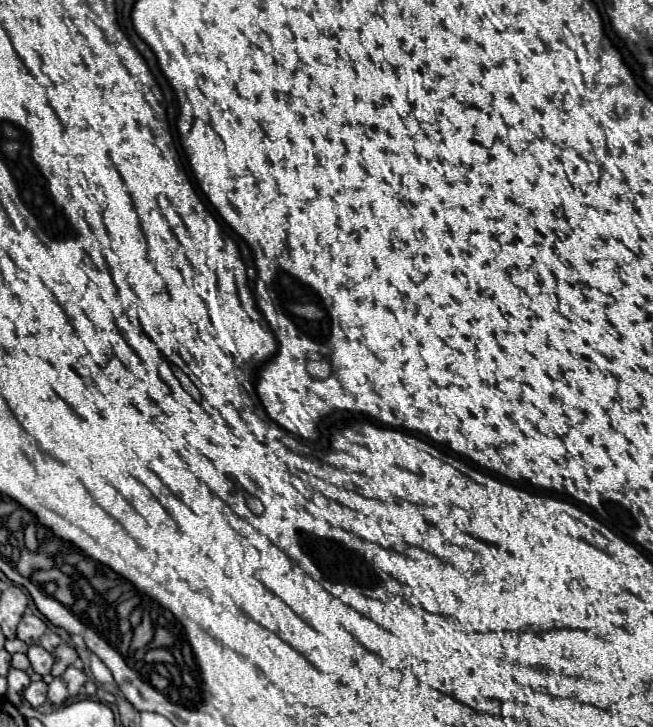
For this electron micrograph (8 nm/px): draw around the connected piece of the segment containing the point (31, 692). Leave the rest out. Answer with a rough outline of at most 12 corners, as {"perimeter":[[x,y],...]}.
{"perimeter":[[42,680],[24,690],[24,700],[38,708],[46,702],[46,686]]}

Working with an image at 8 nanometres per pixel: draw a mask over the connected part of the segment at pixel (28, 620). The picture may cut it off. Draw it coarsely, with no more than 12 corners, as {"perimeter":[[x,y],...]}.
{"perimeter":[[26,612],[16,628],[16,636],[28,646],[38,644],[46,632],[32,612]]}

